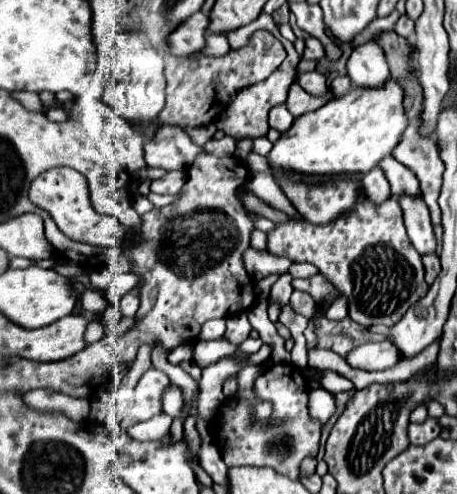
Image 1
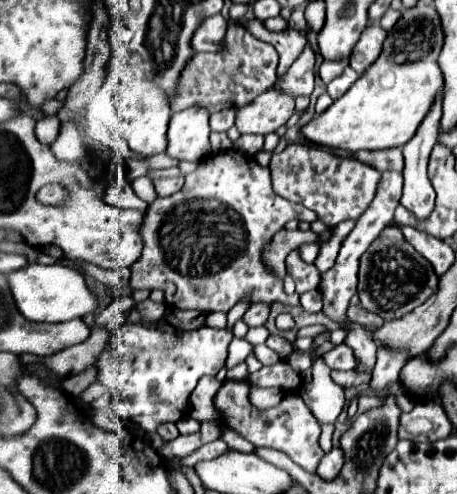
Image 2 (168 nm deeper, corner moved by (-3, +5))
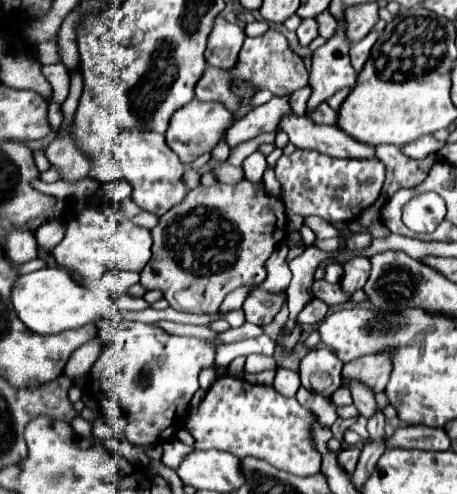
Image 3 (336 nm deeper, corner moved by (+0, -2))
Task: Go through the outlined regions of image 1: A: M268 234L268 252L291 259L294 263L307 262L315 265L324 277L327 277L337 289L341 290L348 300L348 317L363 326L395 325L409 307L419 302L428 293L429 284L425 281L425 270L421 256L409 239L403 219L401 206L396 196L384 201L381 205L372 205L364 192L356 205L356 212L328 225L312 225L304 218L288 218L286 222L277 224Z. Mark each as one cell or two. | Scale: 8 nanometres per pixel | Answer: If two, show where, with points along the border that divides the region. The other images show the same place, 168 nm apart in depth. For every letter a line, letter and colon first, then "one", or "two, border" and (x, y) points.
A: one

